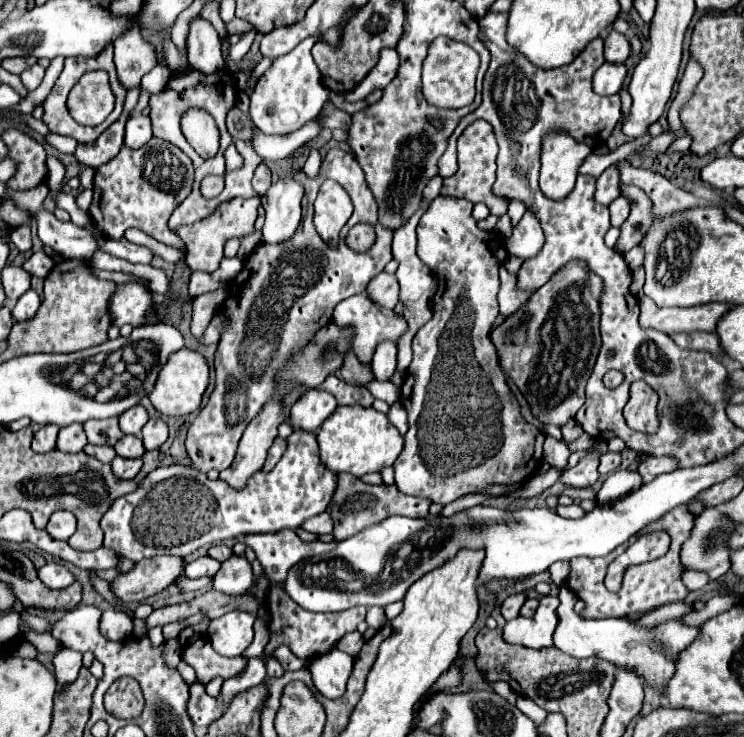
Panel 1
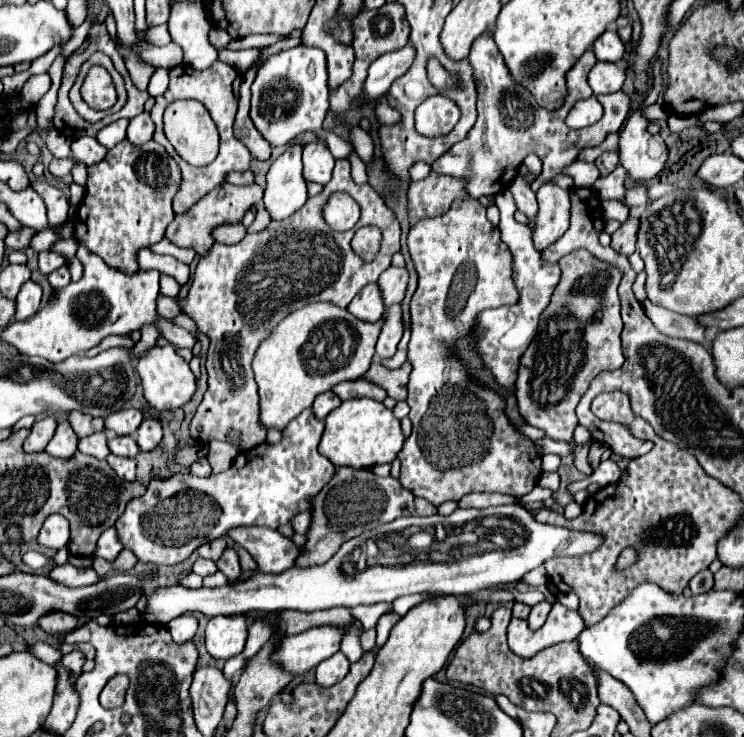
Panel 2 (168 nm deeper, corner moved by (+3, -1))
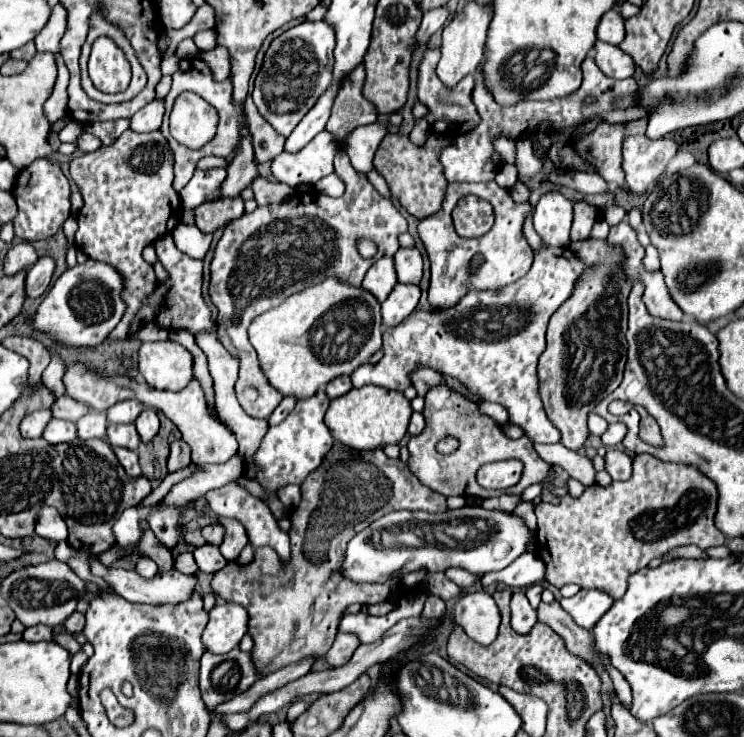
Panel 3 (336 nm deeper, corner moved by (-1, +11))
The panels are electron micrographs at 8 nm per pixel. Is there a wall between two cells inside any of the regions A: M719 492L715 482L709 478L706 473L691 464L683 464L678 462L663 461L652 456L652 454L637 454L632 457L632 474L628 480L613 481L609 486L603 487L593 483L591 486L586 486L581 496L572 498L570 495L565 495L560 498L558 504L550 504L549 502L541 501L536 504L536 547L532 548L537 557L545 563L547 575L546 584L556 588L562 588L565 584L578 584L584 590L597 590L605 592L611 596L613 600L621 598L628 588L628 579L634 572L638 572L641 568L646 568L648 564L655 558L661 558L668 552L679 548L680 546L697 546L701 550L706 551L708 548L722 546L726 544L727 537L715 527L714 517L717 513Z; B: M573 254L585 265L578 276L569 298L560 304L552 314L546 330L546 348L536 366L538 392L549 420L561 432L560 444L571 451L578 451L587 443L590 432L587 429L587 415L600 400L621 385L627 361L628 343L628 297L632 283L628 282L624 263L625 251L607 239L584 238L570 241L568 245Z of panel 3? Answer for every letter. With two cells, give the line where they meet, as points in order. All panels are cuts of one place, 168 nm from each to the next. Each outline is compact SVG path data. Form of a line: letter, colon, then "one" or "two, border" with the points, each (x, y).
A: one
B: one

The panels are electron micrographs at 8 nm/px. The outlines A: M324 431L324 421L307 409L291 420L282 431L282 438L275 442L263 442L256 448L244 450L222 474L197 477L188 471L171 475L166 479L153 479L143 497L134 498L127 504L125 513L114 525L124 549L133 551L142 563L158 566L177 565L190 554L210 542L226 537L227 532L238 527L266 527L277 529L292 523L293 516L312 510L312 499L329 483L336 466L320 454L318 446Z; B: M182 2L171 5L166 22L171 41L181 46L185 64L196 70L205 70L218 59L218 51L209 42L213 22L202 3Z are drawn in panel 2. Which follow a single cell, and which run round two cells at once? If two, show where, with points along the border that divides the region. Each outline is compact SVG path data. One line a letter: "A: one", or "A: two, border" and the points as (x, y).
A: one
B: one

